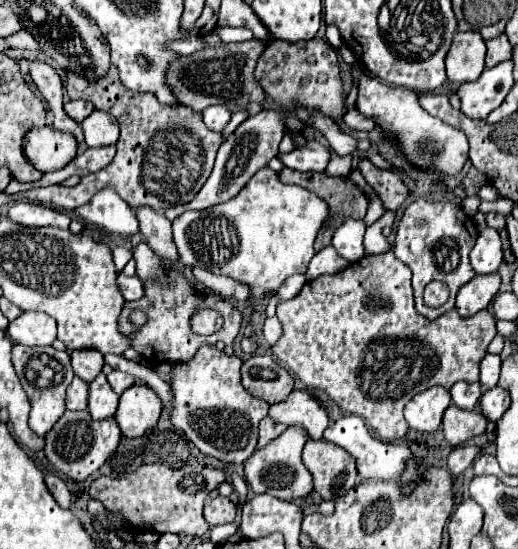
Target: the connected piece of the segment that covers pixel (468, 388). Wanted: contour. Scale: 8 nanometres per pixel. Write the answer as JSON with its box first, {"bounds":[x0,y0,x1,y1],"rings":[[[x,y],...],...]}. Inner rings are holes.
{"bounds":[451,382,481,410],"rings":[[[457,382],[451,388],[451,398],[453,398],[455,406],[459,406],[463,410],[473,410],[481,398],[481,386],[479,386],[479,382],[475,382],[475,384]]]}

